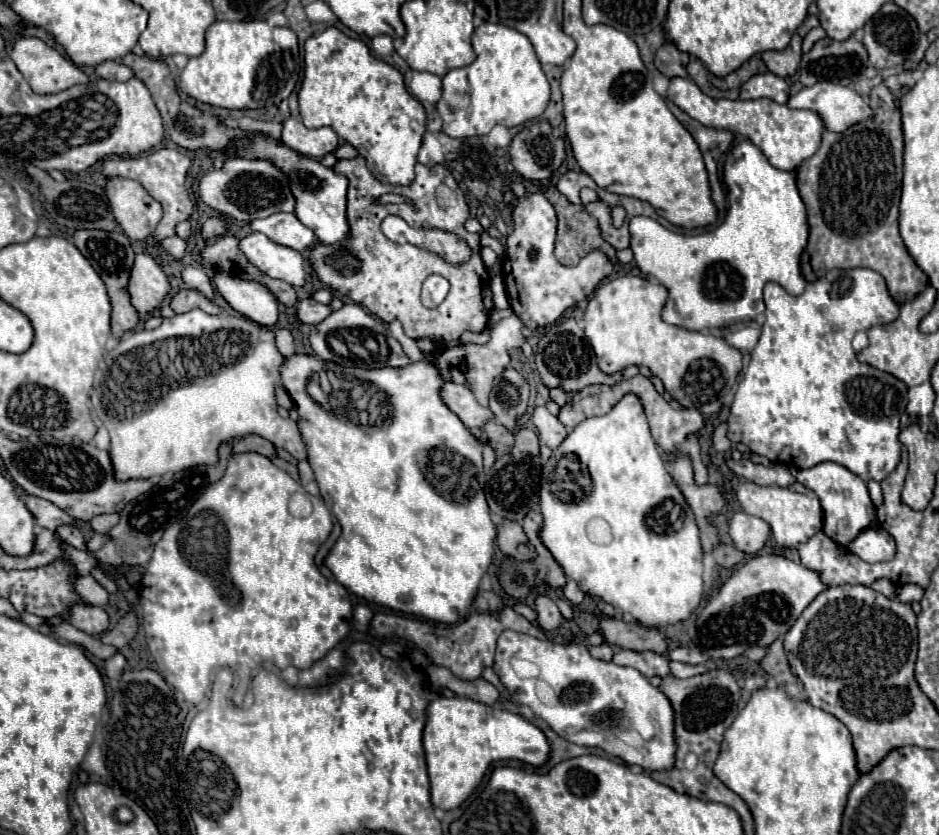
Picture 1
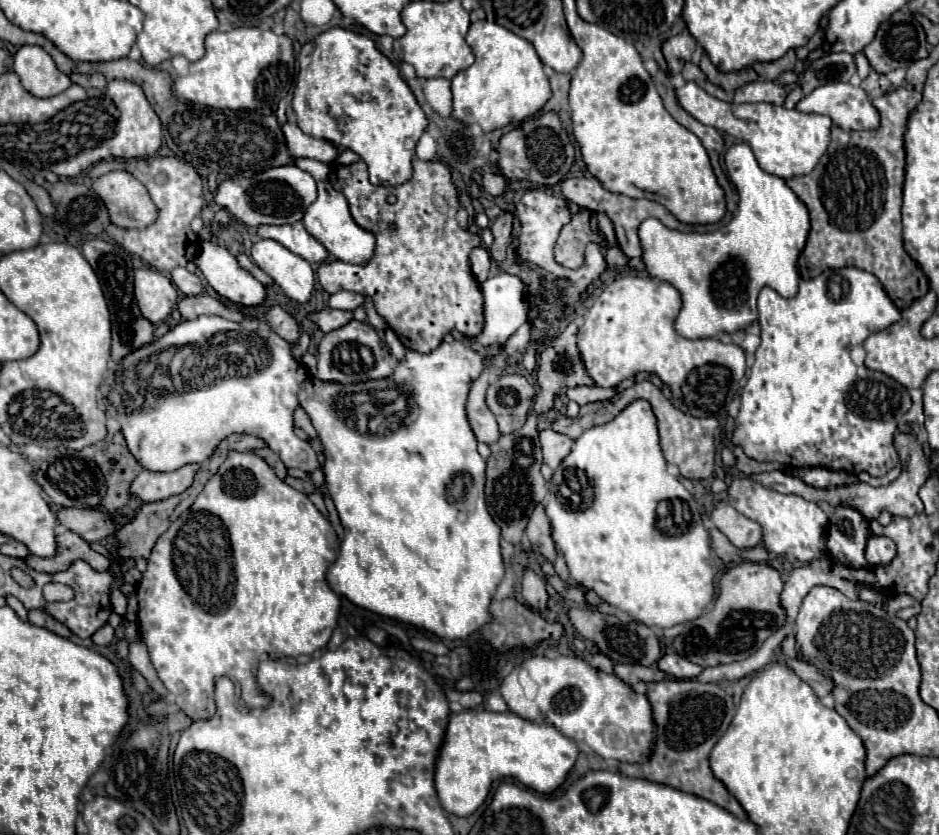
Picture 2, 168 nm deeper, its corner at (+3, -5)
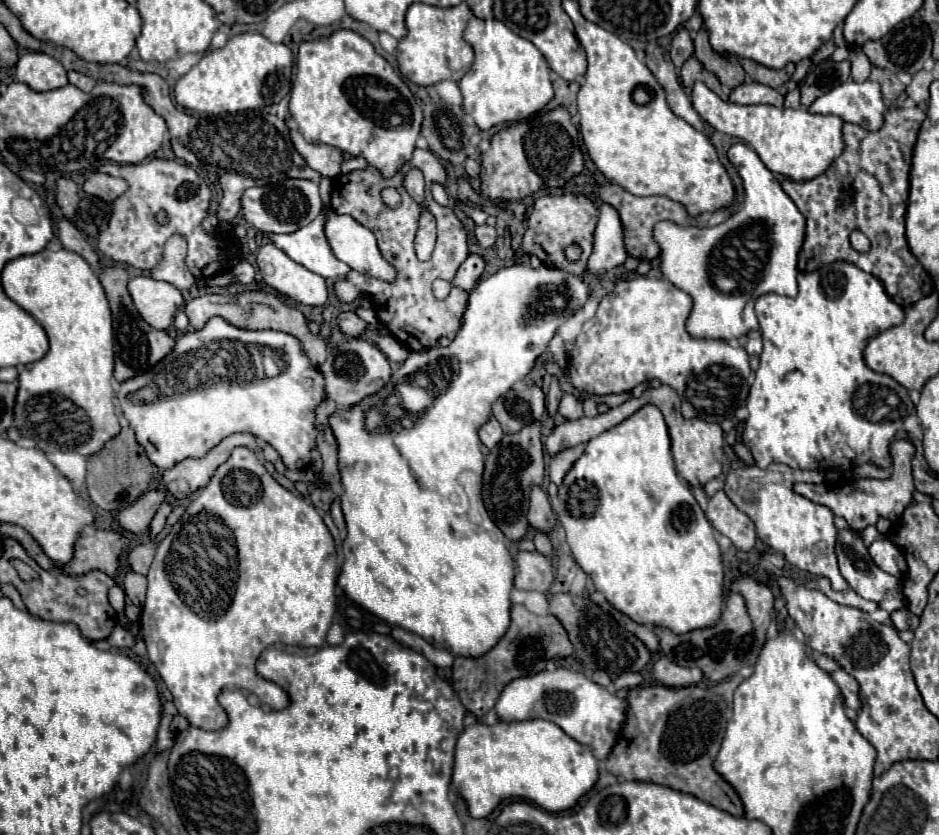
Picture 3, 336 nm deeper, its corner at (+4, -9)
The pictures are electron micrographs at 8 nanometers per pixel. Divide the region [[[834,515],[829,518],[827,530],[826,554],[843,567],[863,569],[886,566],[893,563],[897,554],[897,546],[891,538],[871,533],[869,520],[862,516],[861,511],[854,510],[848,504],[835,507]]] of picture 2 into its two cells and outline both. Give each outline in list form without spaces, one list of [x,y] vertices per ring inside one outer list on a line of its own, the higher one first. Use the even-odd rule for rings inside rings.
[[[848,504],[835,508],[828,523],[826,554],[848,569],[869,568],[865,557],[868,537],[872,534],[869,520]]]
[[[871,534],[865,548],[865,557],[869,567],[886,566],[893,563],[897,554],[897,546],[891,538]]]

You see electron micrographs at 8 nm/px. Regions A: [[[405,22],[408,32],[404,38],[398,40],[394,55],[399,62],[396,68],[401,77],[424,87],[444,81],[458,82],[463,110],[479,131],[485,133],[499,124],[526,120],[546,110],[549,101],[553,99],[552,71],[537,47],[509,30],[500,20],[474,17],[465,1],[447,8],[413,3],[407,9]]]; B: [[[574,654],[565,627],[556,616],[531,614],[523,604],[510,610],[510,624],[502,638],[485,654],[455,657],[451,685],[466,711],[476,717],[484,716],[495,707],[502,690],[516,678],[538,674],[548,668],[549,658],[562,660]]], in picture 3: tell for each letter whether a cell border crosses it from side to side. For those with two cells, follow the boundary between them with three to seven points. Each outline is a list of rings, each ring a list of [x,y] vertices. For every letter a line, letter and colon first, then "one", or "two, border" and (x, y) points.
A: two, border (473, 17), (467, 22), (462, 34), (473, 50), (473, 58), (458, 81)
B: one

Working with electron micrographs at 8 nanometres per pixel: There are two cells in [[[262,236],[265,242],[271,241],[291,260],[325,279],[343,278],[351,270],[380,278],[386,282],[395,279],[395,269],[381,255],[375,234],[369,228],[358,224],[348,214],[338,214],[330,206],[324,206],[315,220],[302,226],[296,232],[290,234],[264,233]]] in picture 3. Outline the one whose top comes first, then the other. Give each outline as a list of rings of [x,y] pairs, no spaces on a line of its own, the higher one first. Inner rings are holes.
[[[324,206],[323,211],[325,216],[324,233],[337,260],[347,264],[351,270],[367,276],[380,278],[380,280],[385,280],[386,282],[391,282],[395,279],[395,269],[381,255],[375,234],[369,228],[358,224],[348,214],[338,214],[333,207]]]
[[[324,211],[296,232],[290,234],[264,233],[265,242],[271,241],[291,260],[323,278],[343,278],[351,268],[333,255],[324,233]]]

